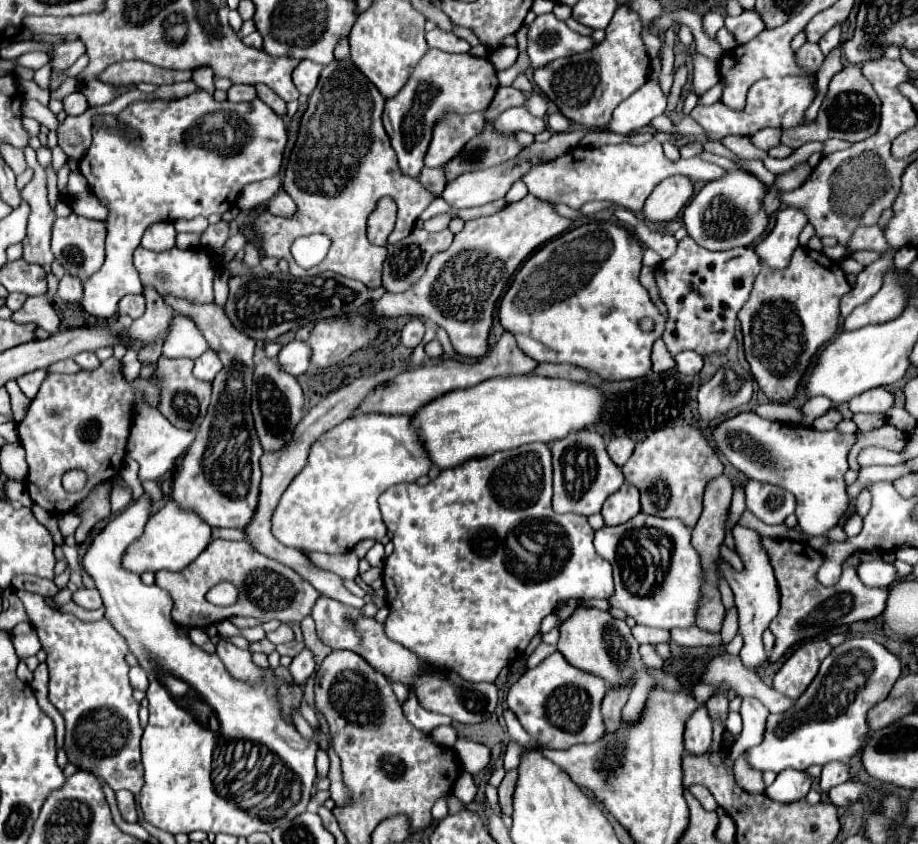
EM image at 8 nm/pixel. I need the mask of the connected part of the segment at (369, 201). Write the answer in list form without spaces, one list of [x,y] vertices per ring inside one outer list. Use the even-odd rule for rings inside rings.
[[[349,58],[333,60],[323,68],[319,84],[309,96],[307,110],[301,116],[297,142],[289,154],[283,178],[283,190],[295,200],[297,212],[293,218],[279,218],[259,210],[253,220],[253,234],[263,256],[285,258],[293,276],[313,276],[331,270],[359,280],[369,288],[379,288],[387,248],[367,240],[367,218],[379,198],[391,196],[397,204],[397,222],[389,234],[389,244],[409,236],[417,216],[435,200],[435,194],[427,192],[417,178],[409,178],[399,170],[397,156],[381,124],[383,104],[383,94],[377,92],[375,84],[371,84]],[[313,232],[329,236],[331,248],[323,262],[305,270],[293,260],[289,246],[297,236]]]

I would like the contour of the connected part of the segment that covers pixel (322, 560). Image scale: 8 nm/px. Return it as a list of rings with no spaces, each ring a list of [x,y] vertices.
[[[352,551],[337,555],[310,552],[308,557],[317,567],[341,574],[344,580],[354,580],[359,574],[359,558]]]

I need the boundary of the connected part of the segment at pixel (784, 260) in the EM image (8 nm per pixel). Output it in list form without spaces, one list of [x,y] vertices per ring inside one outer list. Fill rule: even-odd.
[[[785,208],[777,212],[773,230],[755,246],[755,252],[763,264],[767,264],[773,270],[781,270],[789,264],[795,248],[799,246],[797,236],[807,224],[807,218],[803,212],[795,208]]]

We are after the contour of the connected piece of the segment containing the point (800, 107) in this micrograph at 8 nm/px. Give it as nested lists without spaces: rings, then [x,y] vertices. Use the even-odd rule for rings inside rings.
[[[785,76],[779,80],[759,80],[747,96],[747,106],[743,112],[735,112],[727,108],[721,102],[715,102],[711,106],[695,106],[691,112],[691,118],[705,130],[709,140],[719,142],[721,138],[729,134],[739,136],[753,136],[761,128],[775,126],[775,128],[793,128],[803,122],[803,114],[809,108],[809,104],[815,98],[815,90],[811,88],[811,82],[807,76]]]

